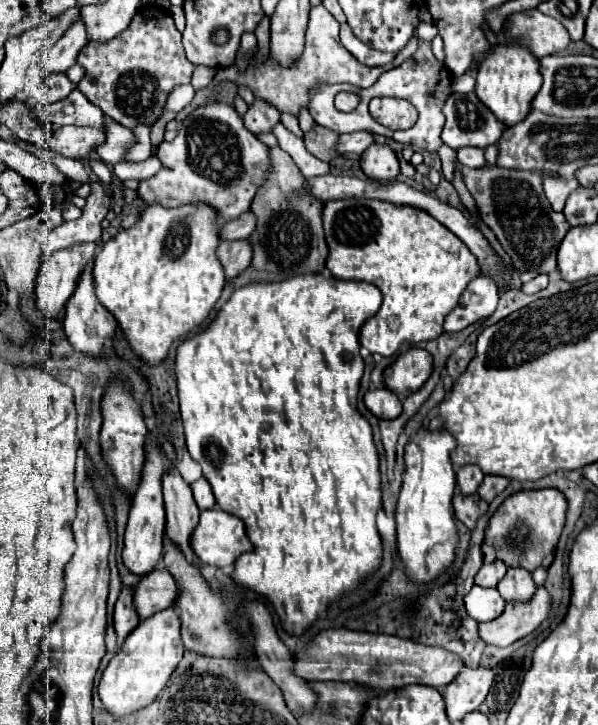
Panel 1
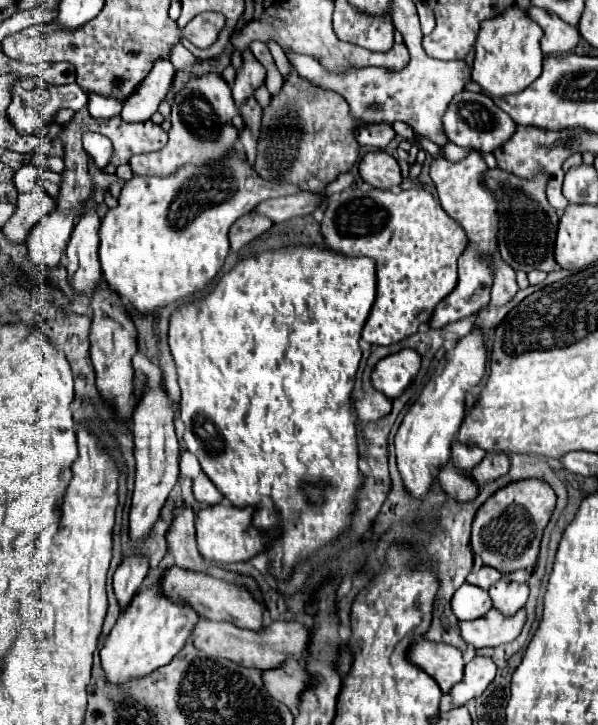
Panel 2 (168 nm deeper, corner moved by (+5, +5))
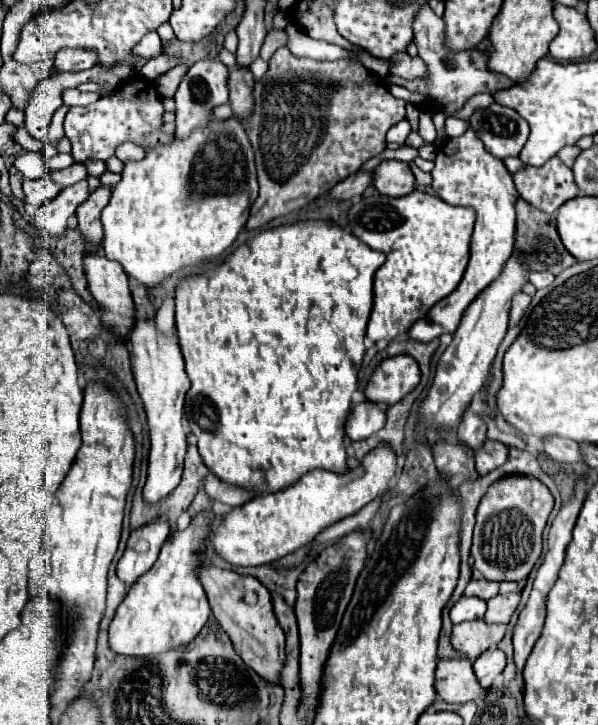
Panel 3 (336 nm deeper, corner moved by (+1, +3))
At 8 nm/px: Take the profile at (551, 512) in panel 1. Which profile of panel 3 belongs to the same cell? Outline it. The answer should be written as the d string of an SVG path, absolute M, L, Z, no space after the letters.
M504 477L490 485L476 511L472 559L486 581L524 581L542 555L542 531L554 507L554 497L536 477Z

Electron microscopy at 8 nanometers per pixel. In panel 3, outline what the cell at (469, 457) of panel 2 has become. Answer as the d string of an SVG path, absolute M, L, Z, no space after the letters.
M466 407L462 421L458 425L458 439L464 441L468 447L478 449L486 441L486 421L472 411L472 407Z

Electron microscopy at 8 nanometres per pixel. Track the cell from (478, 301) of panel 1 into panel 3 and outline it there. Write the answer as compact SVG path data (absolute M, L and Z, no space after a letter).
M470 127L464 135L448 139L442 145L442 153L438 147L434 163L436 163L436 167L432 169L434 193L452 205L472 205L476 209L476 229L470 245L470 263L460 285L446 299L438 301L438 305L434 305L426 317L422 317L418 323L410 327L408 339L420 343L428 343L440 337L442 333L454 333L466 307L476 299L480 291L484 291L500 275L504 263L514 251L514 225L516 225L514 203L520 197L514 187L510 171L506 171L506 165L500 159L494 159L490 153L486 153L484 143L476 137L474 129Z

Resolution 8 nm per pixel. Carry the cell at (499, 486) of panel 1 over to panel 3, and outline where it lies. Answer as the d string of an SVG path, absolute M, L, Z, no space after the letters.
M490 439L474 453L476 471L480 475L486 475L492 469L500 467L506 459L508 459L508 447L504 443L500 443L500 441L490 441Z

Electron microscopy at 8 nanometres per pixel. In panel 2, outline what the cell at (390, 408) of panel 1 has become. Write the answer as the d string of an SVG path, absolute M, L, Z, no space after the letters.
M370 391L366 393L364 397L360 397L356 403L356 413L358 413L358 419L362 423L368 423L368 421L376 421L376 419L382 419L386 413L390 413L392 409L392 401L380 393L380 391Z

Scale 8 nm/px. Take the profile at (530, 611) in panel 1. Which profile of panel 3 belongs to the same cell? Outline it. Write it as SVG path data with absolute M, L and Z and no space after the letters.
M482 619L466 621L466 623L454 625L450 643L458 653L474 661L486 649L498 645L504 637L504 631L506 631L506 625L486 625Z

